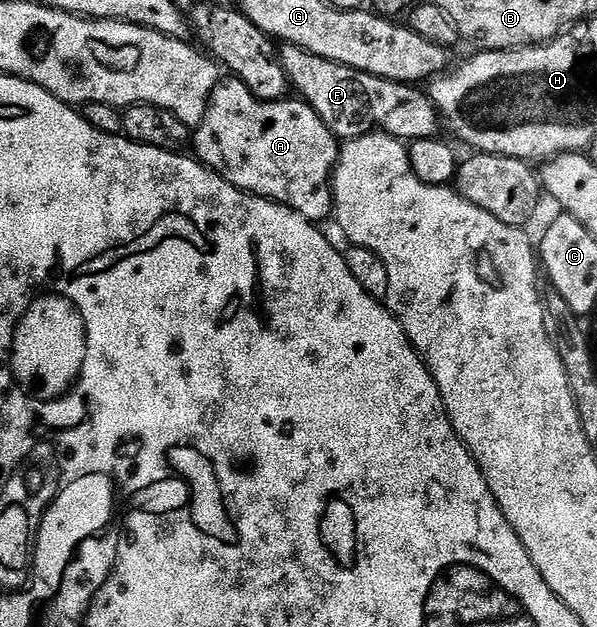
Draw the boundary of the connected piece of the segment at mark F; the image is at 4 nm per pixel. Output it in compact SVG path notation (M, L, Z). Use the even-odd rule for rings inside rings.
M283 43L280 48L286 77L295 89L299 88L301 99L320 114L320 118L339 141L345 142L370 133L386 133L403 142L429 140L440 128L438 109L429 95L410 82L385 80L358 69L349 68L318 57L298 45Z

